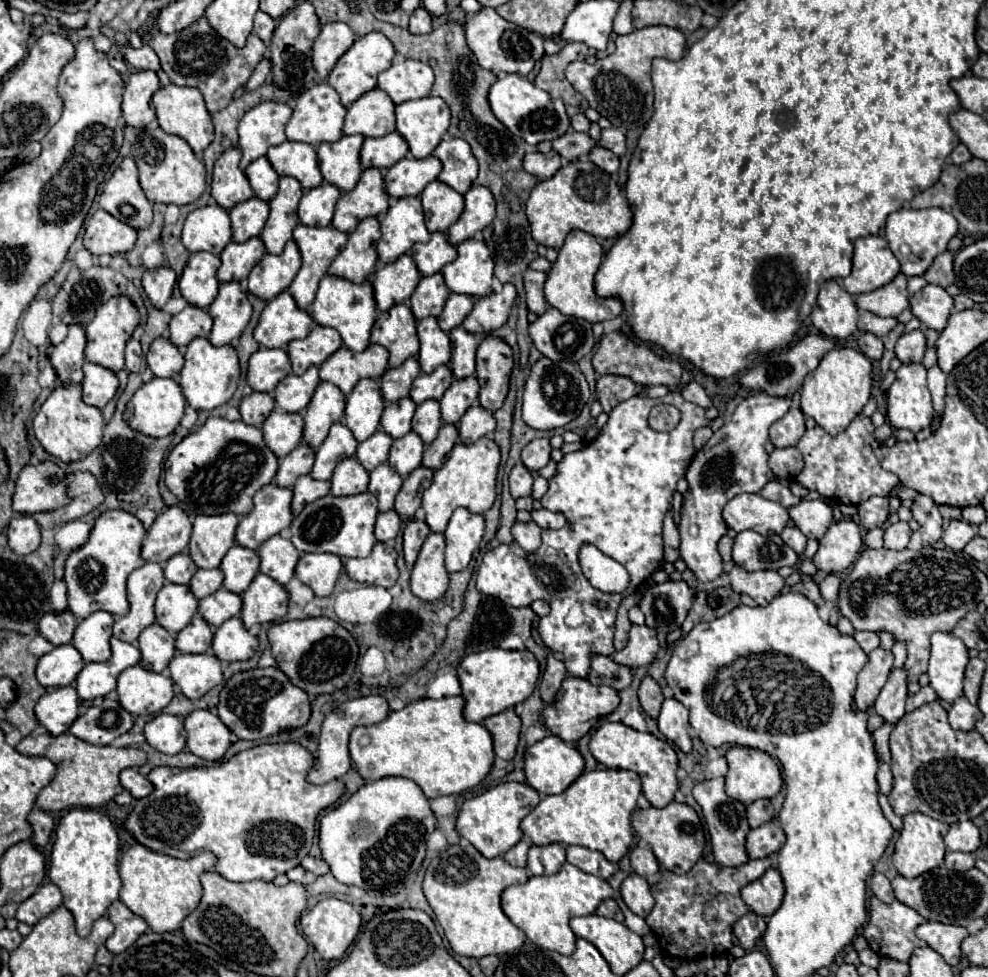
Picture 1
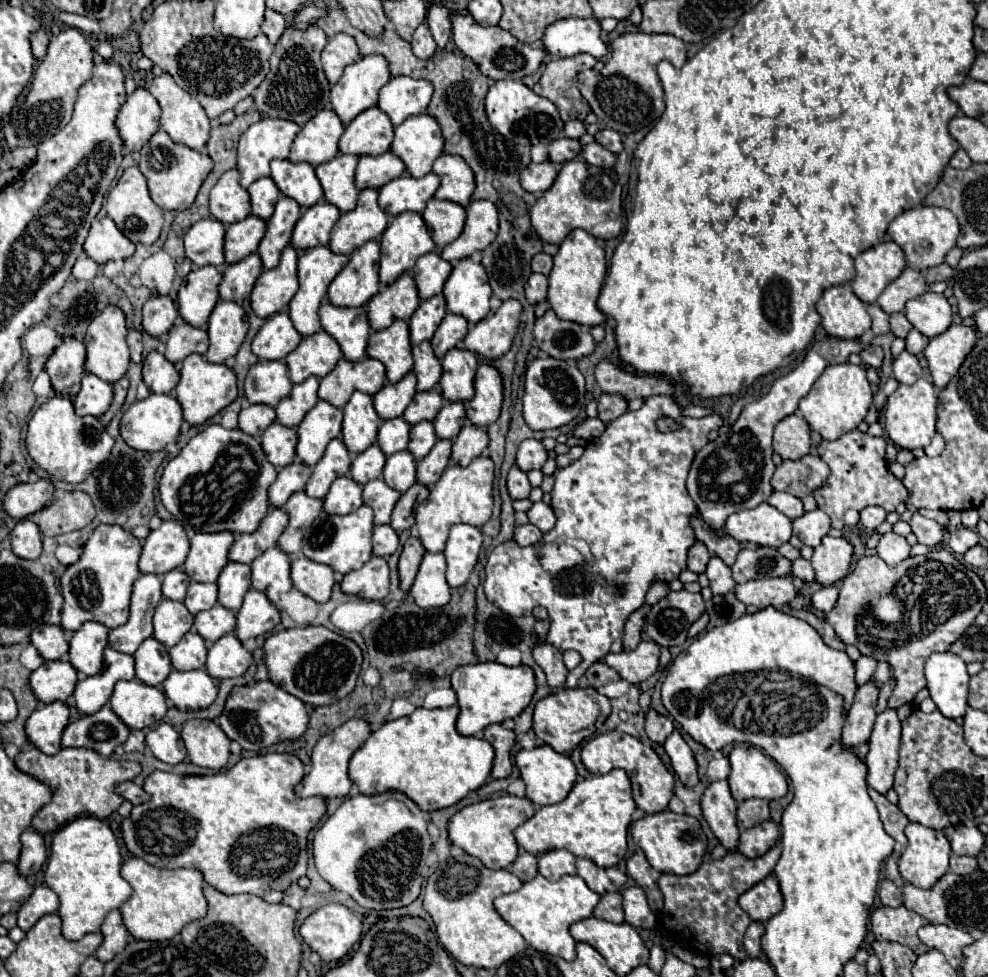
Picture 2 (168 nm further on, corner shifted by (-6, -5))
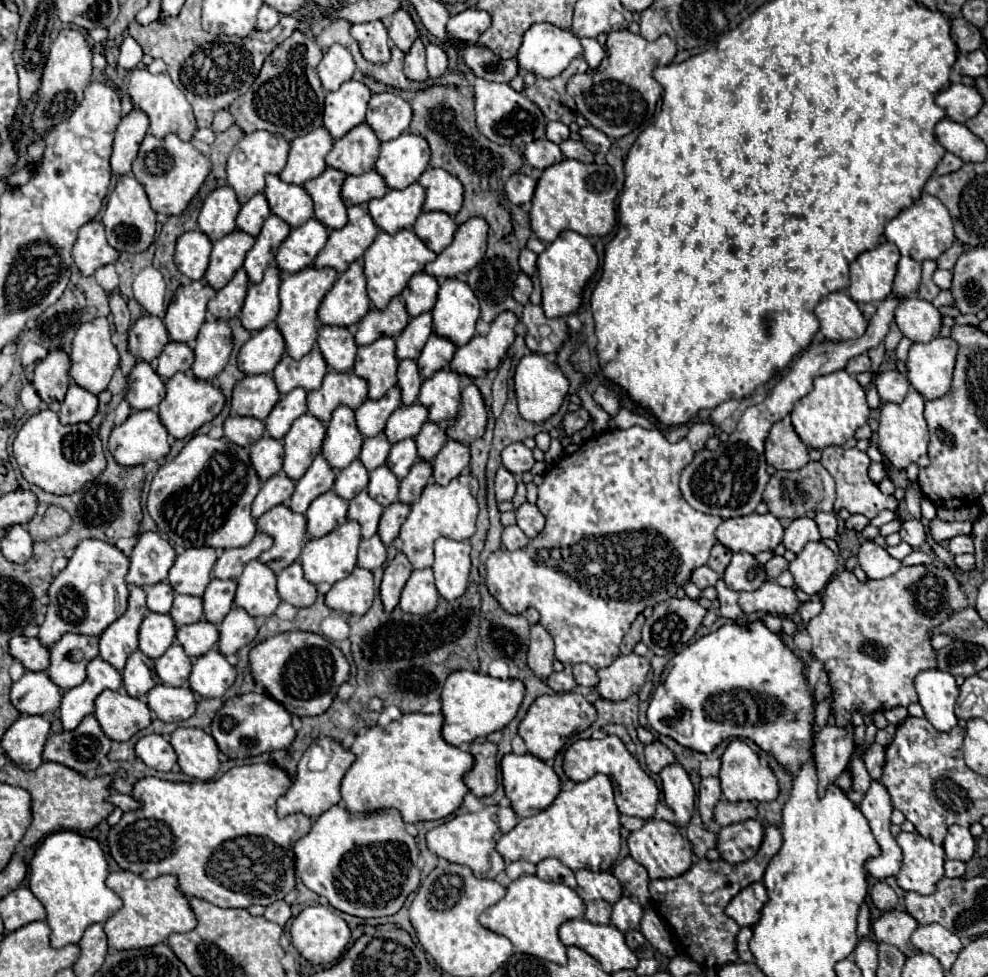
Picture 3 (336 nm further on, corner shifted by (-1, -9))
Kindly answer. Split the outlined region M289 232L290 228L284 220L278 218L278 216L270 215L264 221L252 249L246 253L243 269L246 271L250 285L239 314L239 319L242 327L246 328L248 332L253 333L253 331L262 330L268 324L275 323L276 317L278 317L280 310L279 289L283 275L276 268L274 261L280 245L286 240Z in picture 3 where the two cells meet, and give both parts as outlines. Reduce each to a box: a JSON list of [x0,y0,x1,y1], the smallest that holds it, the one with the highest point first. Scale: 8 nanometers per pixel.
[[243,215,290,284],[239,264,282,332]]

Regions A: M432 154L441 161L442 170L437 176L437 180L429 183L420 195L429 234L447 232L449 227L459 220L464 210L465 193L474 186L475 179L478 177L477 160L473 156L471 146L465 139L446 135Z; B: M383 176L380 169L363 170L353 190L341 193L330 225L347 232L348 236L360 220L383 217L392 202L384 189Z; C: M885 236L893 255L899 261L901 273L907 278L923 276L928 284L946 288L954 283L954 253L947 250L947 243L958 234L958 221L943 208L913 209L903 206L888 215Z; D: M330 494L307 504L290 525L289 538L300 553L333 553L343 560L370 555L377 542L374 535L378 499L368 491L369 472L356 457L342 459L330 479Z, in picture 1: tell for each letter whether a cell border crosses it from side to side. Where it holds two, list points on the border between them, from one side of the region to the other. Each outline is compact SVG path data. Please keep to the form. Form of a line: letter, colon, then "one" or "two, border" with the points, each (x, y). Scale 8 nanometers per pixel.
A: two, border (437, 180), (448, 184), (464, 195)
B: one
C: two, border (946, 250), (941, 252), (930, 263), (922, 273), (923, 275)
D: two, border (367, 491), (346, 496), (329, 494)

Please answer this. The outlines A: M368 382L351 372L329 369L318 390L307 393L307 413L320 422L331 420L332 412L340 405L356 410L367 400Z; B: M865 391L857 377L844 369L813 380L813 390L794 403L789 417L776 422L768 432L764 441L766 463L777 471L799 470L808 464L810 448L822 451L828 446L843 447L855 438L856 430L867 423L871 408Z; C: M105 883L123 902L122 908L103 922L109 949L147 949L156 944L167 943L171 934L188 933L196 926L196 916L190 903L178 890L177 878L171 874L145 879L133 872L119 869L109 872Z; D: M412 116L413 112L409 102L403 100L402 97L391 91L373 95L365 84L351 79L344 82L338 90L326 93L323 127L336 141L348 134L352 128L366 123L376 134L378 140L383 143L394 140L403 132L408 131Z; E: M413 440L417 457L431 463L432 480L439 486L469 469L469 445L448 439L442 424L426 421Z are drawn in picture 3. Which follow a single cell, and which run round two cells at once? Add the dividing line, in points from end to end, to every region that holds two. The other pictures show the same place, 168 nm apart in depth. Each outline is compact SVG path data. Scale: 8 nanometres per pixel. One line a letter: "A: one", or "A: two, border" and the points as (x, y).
A: one
B: two, border (788, 417), (793, 430), (808, 449)
C: one
D: two, border (373, 95), (367, 102), (364, 116), (365, 122)
E: two, border (448, 439), (438, 451), (431, 463)

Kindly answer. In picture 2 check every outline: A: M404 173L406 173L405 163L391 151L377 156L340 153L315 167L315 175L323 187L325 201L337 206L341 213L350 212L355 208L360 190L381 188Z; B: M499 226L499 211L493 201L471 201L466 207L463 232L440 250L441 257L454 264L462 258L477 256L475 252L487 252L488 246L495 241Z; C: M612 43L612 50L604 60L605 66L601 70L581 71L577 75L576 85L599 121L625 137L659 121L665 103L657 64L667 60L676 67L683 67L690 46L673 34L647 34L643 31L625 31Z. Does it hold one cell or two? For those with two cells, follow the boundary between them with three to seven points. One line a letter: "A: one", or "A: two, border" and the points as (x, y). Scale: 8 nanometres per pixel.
A: two, border (360, 156), (354, 172), (354, 183), (359, 190)
B: one
C: one

